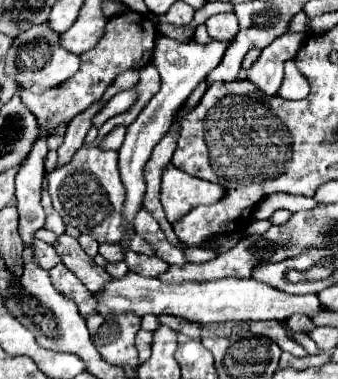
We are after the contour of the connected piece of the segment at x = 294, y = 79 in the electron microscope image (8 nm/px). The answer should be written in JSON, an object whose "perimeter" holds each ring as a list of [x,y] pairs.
{"perimeter":[[[293,60],[285,62],[285,76],[277,94],[287,100],[301,100],[309,94],[309,82],[303,78],[303,74],[299,74]]]}

